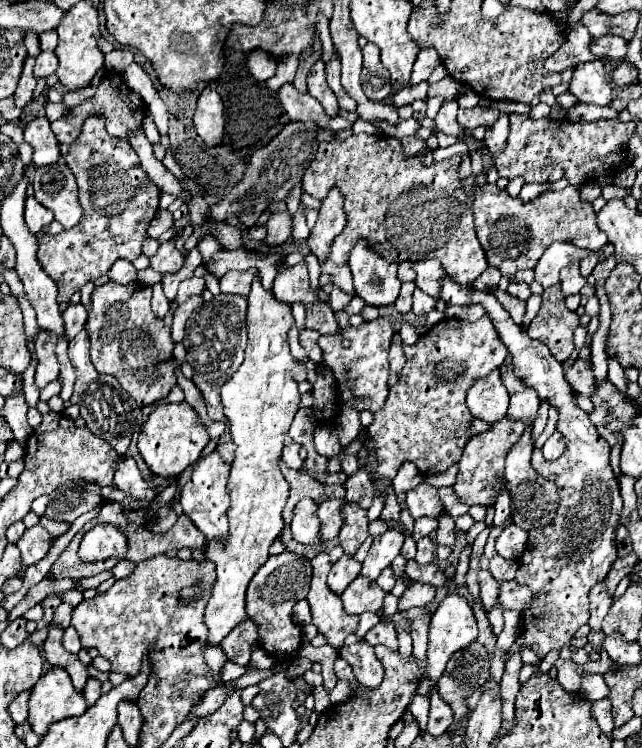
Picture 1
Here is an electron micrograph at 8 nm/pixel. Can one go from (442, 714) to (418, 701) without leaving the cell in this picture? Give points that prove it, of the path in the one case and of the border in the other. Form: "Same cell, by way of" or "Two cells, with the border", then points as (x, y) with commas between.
Two cells, with the border (427, 732), (427, 722), (429, 721), (429, 710), (431, 706), (430, 697)

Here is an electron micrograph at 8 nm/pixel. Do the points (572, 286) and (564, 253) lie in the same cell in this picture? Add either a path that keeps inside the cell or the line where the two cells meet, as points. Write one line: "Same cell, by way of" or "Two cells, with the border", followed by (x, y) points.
Two cells, with the border (560, 284), (560, 273), (566, 267), (568, 267), (569, 264), (572, 264), (574, 261), (580, 261)

